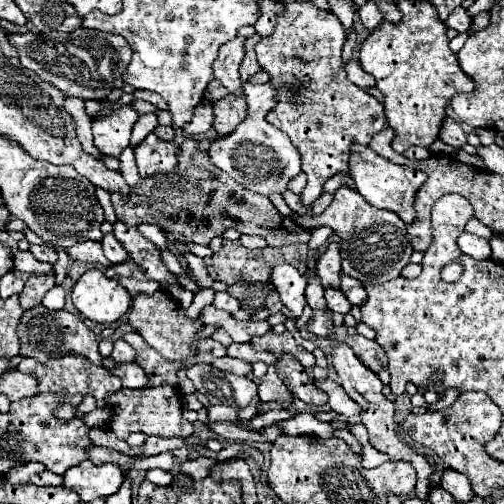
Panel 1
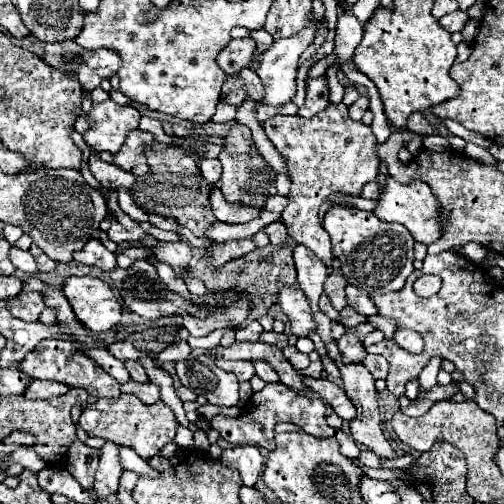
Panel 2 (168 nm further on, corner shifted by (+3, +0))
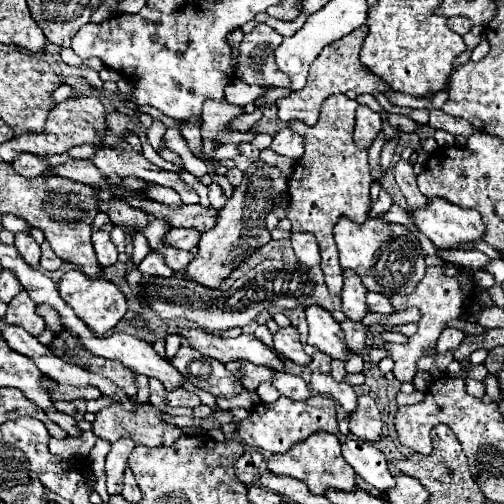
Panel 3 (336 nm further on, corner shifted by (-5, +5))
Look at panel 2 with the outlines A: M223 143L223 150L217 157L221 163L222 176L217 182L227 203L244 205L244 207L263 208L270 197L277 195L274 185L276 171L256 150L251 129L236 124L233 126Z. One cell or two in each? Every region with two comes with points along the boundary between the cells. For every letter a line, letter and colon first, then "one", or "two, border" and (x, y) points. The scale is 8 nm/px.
A: one

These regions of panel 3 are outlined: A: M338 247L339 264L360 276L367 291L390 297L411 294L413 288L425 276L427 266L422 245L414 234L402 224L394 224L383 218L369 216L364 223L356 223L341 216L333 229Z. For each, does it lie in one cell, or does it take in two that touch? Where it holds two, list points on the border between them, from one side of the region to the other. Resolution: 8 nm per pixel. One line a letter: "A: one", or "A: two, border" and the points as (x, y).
A: one

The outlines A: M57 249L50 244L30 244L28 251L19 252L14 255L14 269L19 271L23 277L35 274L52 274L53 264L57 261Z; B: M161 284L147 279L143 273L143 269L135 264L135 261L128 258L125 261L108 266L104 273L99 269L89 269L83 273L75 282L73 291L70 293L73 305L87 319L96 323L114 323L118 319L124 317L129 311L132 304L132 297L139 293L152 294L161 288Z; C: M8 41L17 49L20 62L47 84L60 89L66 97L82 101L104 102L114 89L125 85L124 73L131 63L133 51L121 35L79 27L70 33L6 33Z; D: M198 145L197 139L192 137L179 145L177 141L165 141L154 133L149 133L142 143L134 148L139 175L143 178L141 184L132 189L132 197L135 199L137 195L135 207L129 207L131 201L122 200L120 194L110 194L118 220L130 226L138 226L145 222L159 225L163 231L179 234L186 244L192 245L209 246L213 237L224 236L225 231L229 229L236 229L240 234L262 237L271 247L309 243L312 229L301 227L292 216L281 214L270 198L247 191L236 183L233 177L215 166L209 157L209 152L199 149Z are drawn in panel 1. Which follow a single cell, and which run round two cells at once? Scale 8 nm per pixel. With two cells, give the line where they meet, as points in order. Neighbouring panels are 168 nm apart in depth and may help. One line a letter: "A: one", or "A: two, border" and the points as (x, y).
A: two, border (28, 251), (40, 260), (52, 264)
B: two, border (103, 273), (110, 278), (114, 278), (132, 296)
C: one
D: two, border (180, 145), (177, 167), (173, 171), (157, 172), (154, 175), (143, 178)

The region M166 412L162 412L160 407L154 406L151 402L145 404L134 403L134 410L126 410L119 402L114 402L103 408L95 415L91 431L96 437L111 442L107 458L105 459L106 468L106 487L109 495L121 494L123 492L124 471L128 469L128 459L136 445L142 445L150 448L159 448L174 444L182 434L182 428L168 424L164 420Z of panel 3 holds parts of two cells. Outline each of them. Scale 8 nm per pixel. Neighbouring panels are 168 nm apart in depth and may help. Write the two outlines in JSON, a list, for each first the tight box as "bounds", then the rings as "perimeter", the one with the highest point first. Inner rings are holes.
[{"bounds":[91,402,182,448],"perimeter":[[[114,402],[103,408],[95,415],[94,423],[91,431],[96,434],[96,437],[114,443],[120,438],[134,440],[136,445],[142,445],[150,448],[159,448],[160,446],[168,446],[174,444],[182,434],[182,428],[168,424],[164,420],[166,412],[162,412],[160,407],[154,406],[151,402],[145,404],[134,403],[134,410],[126,410],[119,402]]]},{"bounds":[105,437,136,495],"perimeter":[[[126,437],[116,440],[111,446],[105,459],[106,487],[109,495],[115,495],[123,492],[124,471],[128,469],[128,459],[136,444]]]}]

